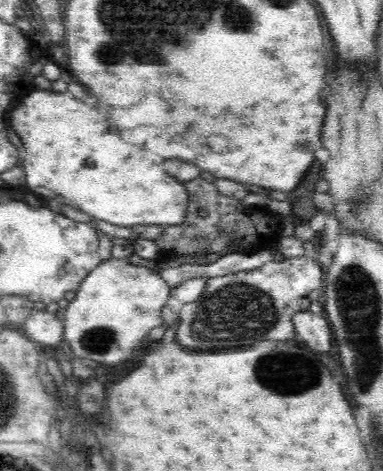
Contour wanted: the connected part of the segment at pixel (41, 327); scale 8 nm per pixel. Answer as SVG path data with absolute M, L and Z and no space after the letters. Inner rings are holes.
M35 311L23 324L21 330L38 345L57 345L64 333L63 321L48 311Z

